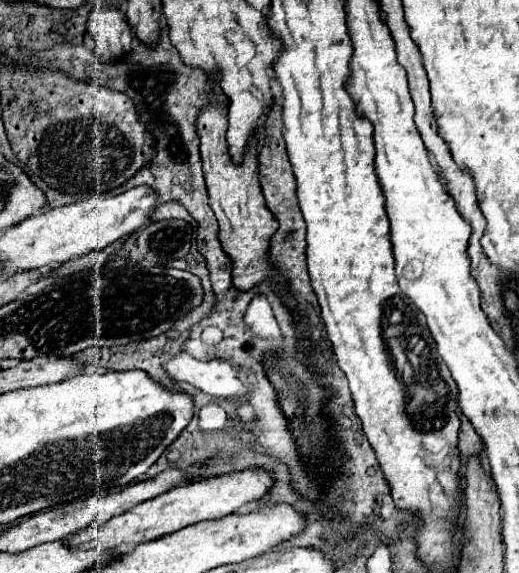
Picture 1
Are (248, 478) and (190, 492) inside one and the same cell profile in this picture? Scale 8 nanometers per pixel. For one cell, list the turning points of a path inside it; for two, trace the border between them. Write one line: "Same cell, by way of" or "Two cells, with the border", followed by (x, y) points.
Same cell, by way of (244, 483), (223, 493)

